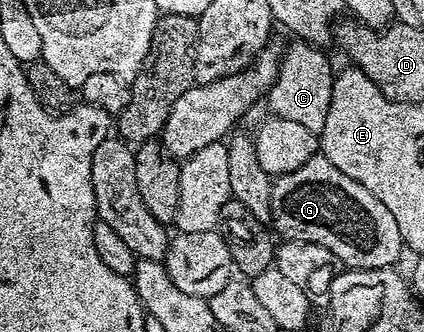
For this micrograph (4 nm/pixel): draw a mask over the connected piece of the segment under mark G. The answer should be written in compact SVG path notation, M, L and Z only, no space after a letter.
M320 155L307 159L299 171L291 171L287 175L276 178L271 191L271 211L273 212L272 228L282 238L290 241L306 241L319 247L327 247L331 255L335 255L342 266L351 269L387 269L396 266L401 257L403 242L399 235L399 223L391 216L391 211L363 187L363 183L355 183L351 175L343 175L335 163L331 163Z

